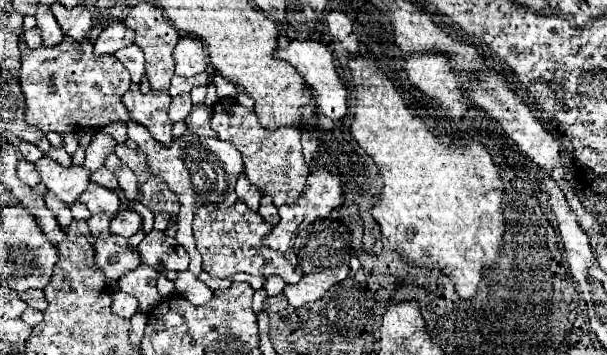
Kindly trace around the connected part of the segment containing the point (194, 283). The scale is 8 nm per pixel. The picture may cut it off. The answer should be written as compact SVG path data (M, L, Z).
M180 271L176 279L176 291L194 305L204 305L212 299L212 289L198 281L190 271Z

